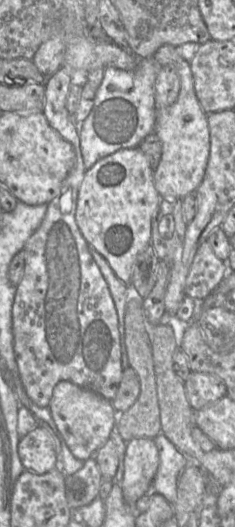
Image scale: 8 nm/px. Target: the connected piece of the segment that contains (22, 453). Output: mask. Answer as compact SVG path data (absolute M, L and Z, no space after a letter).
M40 424L20 438L18 444L18 455L24 470L37 475L55 468L59 451L54 433Z

